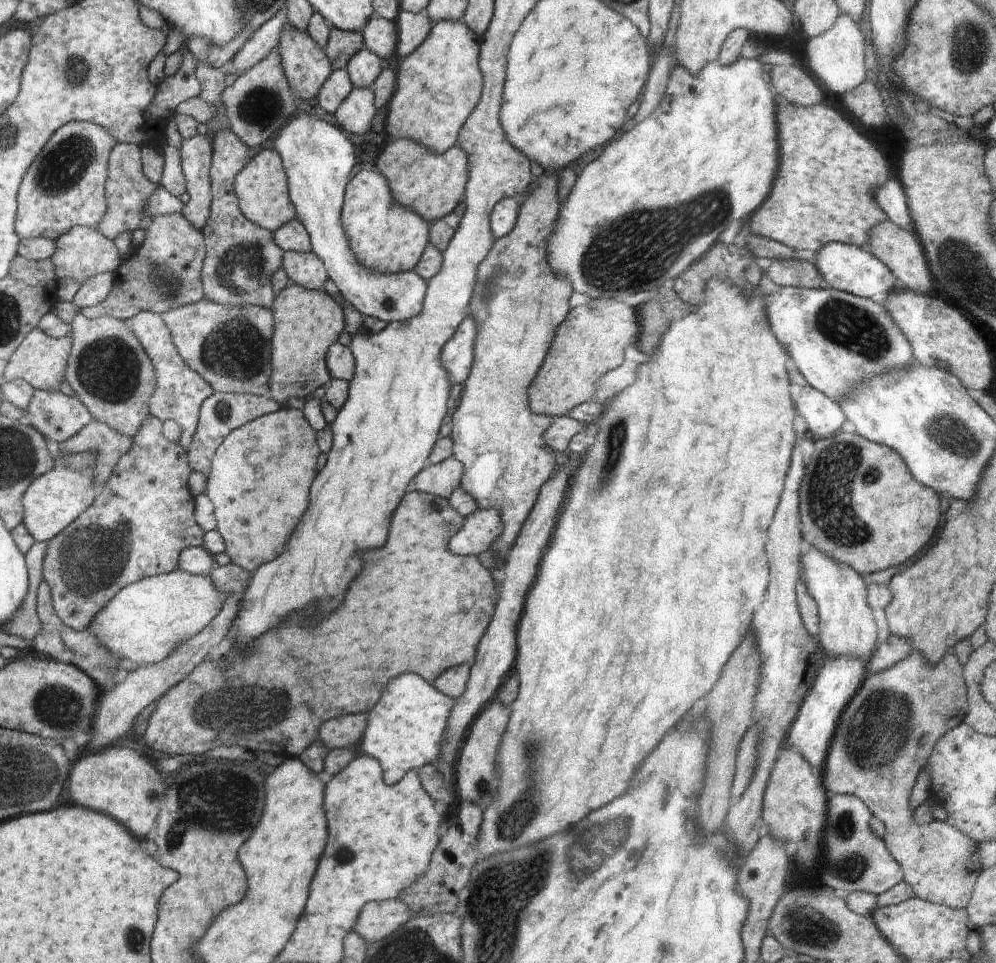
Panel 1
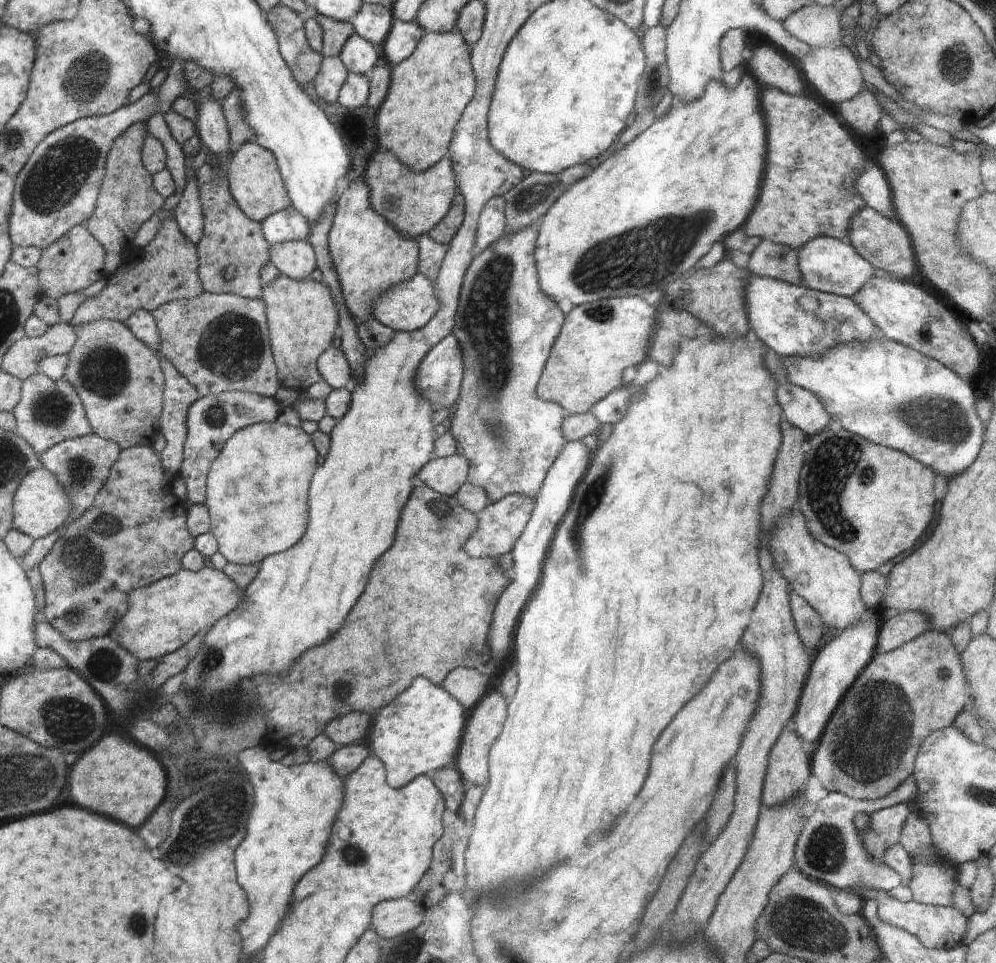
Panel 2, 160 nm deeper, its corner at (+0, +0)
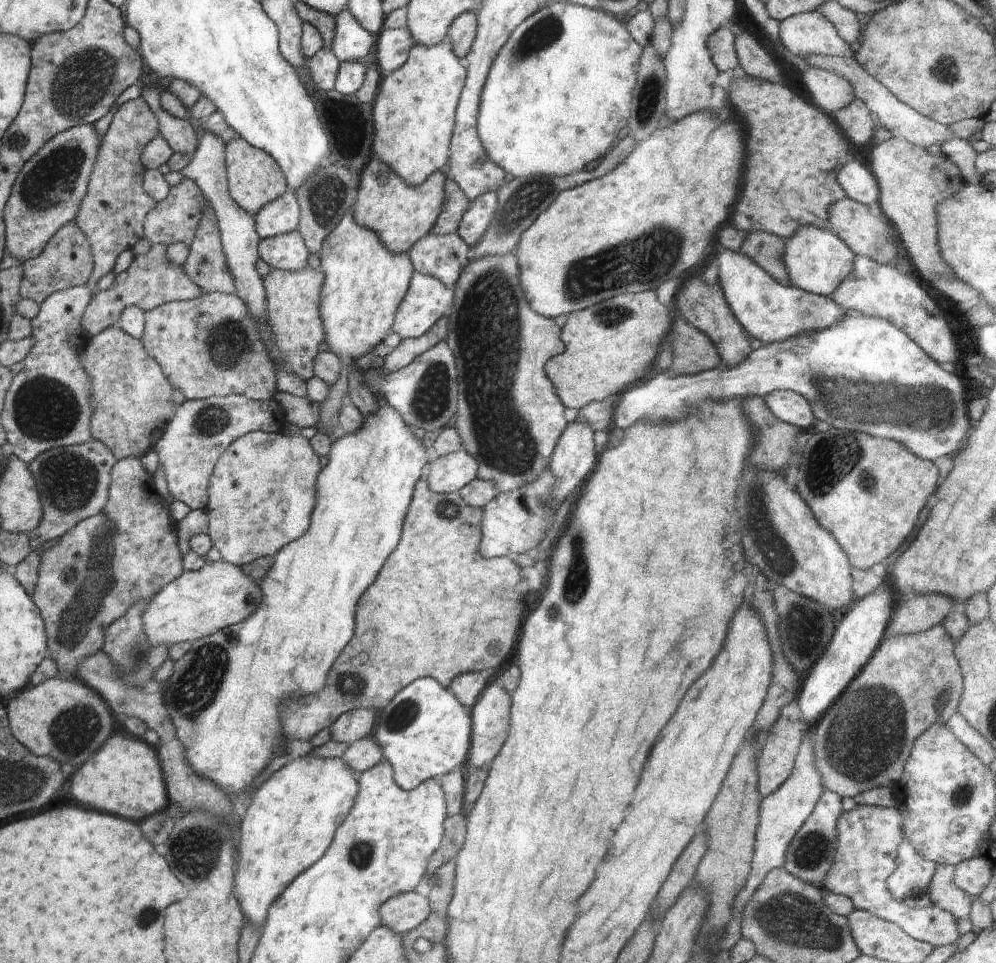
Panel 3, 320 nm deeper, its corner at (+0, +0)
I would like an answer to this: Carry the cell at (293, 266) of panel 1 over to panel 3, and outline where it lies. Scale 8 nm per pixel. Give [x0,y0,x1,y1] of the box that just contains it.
[259,229,309,270]

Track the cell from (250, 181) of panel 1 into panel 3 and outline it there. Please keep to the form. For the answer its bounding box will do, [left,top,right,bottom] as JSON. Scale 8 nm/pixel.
[225,137,288,216]

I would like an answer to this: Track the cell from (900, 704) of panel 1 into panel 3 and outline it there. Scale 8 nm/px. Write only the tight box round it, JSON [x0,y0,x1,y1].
[812,624,963,799]

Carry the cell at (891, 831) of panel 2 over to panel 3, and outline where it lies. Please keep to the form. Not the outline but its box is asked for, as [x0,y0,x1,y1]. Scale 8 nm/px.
[822,802,959,946]

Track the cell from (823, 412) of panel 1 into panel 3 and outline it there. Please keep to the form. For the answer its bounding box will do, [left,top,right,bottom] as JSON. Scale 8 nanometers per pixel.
[764,389,816,430]

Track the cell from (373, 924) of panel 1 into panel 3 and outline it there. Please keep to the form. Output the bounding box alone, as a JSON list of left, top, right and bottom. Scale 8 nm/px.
[382,891,432,936]

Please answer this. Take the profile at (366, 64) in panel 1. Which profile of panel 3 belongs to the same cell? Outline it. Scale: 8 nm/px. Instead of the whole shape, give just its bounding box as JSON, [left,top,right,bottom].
[331,10,375,62]

